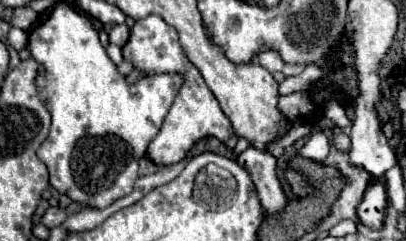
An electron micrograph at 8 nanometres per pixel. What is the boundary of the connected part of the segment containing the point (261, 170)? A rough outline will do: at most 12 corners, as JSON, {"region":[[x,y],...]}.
{"region":[[250,146],[236,156],[258,190],[264,212],[288,204],[276,158]]}

